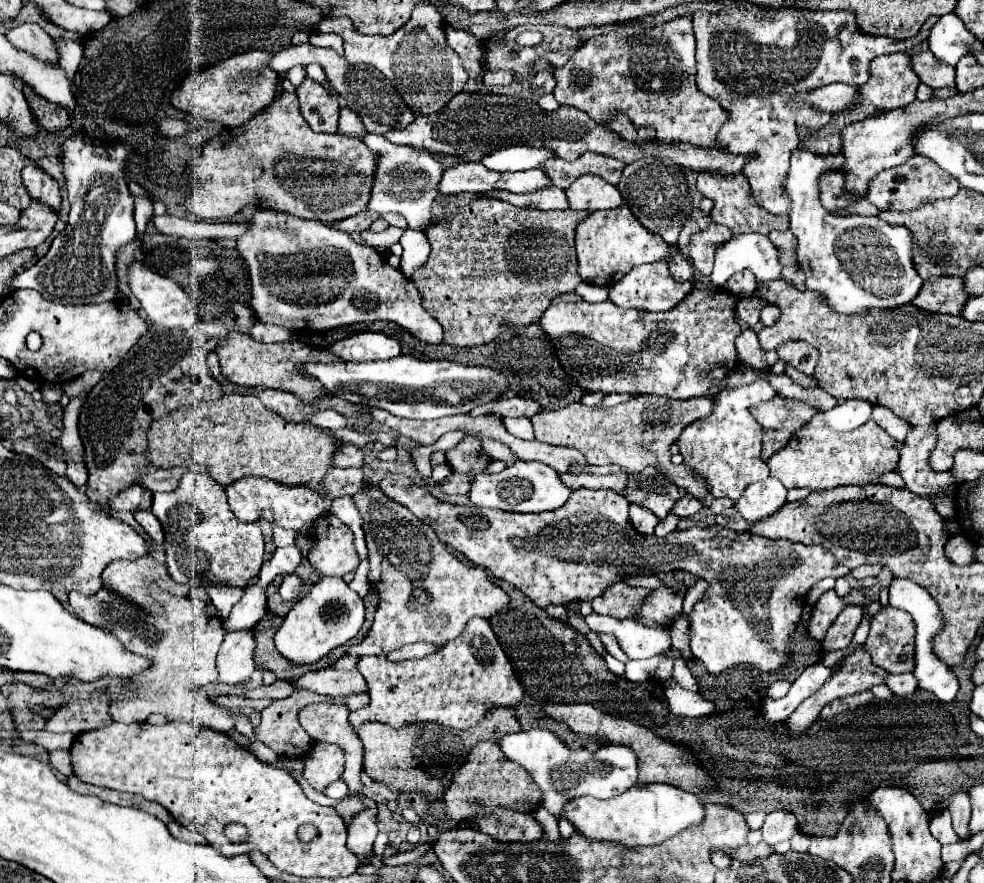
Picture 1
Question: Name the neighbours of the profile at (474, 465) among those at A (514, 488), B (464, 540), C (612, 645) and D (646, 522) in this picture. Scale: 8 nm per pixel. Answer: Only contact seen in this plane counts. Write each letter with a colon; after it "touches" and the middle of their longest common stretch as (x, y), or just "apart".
A: touches (478, 474)
B: apart
C: apart
D: apart

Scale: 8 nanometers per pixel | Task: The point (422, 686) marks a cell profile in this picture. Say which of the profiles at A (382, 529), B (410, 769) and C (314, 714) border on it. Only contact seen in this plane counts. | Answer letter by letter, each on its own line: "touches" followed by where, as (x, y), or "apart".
A: touches (464, 628)
B: touches (434, 722)
C: touches (350, 722)

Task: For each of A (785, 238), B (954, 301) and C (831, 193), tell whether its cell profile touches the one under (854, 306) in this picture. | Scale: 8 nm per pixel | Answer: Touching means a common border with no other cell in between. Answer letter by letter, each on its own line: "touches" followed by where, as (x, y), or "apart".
A: touches (795, 240)
B: touches (918, 292)
C: touches (818, 187)

